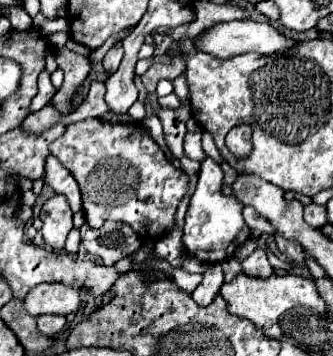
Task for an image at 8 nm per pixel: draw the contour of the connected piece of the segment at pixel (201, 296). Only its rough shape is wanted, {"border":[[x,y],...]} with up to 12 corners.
{"border":[[208,266],[192,292],[198,306],[212,304],[224,282],[220,266]]}

